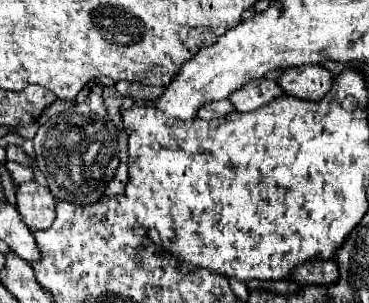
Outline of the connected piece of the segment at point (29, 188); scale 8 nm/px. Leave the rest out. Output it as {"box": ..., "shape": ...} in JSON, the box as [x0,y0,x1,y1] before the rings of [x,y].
{"box":[16,181,56,233],"shape":[[[36,181],[18,185],[16,209],[32,233],[46,229],[50,227],[50,223],[54,223],[54,207],[56,201],[50,195],[48,187],[38,185]]]}

